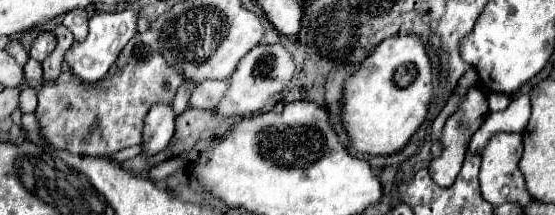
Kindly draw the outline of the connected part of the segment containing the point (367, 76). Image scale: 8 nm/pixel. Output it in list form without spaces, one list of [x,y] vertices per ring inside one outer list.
[[[391,36],[383,40],[363,66],[345,82],[343,124],[359,152],[391,156],[403,150],[427,118],[433,100],[433,66],[419,36]]]

